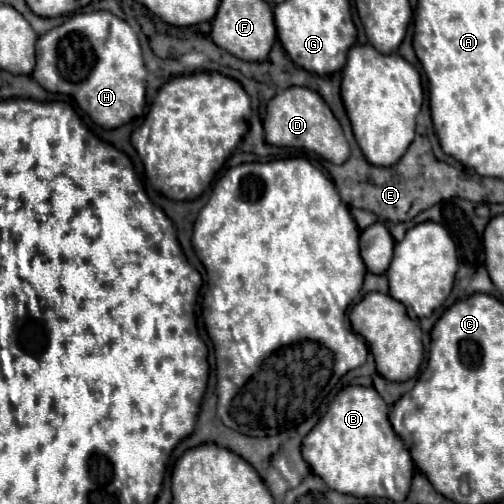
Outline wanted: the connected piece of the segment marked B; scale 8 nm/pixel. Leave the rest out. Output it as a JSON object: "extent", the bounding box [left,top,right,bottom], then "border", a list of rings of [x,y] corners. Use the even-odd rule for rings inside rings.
{"extent":[302,386,414,502],"border":[[[348,386],[302,442],[302,456],[330,488],[352,496],[378,496],[402,502],[410,490],[414,462],[388,420],[388,404],[372,386]]]}

